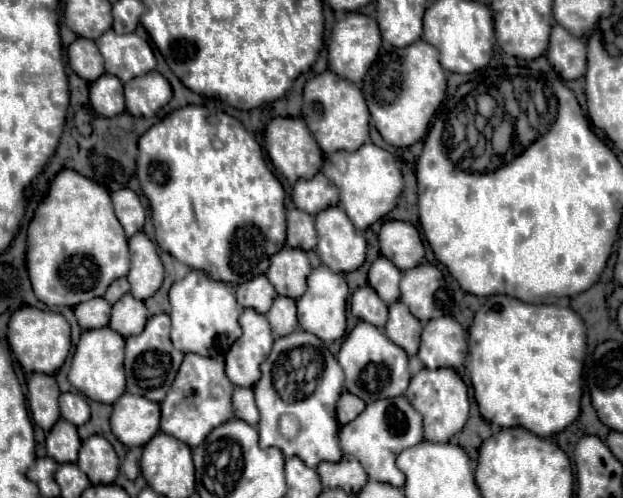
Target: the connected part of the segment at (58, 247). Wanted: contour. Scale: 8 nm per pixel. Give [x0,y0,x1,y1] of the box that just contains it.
[27,170,127,308]

